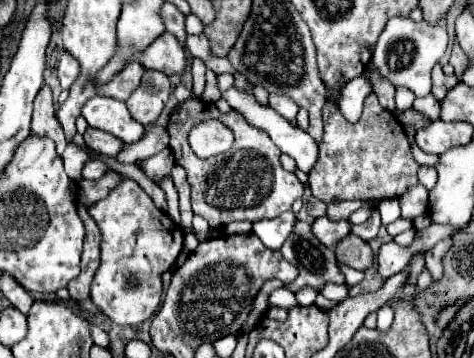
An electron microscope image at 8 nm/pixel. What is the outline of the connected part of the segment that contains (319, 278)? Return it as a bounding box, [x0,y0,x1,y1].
[280,221,346,293]

